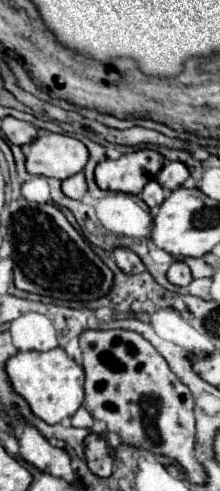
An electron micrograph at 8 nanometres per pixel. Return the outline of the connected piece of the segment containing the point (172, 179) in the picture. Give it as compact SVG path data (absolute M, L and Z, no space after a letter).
M167 161L165 167L161 167L161 171L157 173L155 181L167 189L167 191L173 191L177 189L185 179L189 177L189 171L183 163L177 163L177 161Z

